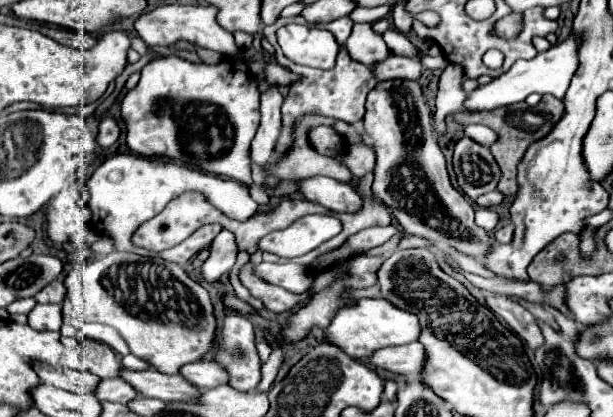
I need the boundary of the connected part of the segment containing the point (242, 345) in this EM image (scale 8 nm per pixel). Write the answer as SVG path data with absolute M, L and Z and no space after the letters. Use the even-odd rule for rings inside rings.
M227 314L223 320L223 326L217 334L215 340L215 348L213 348L213 362L217 362L219 366L225 368L225 372L229 374L229 386L241 392L249 392L253 390L259 380L261 380L261 360L255 348L255 330L253 324L241 316L241 314Z

